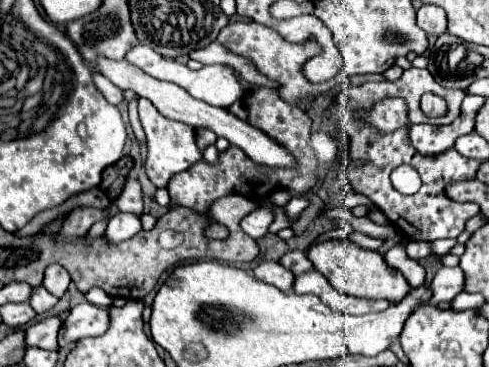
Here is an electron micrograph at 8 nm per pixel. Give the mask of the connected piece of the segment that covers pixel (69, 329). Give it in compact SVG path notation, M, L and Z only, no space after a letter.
M90 303L75 305L59 329L59 347L75 343L83 337L97 337L109 327L109 311Z

